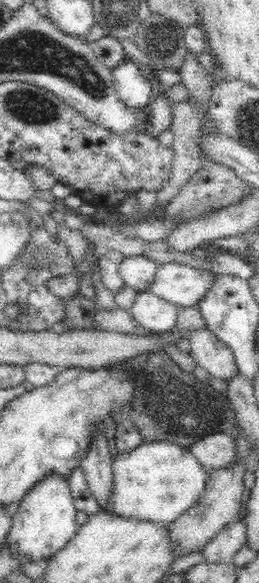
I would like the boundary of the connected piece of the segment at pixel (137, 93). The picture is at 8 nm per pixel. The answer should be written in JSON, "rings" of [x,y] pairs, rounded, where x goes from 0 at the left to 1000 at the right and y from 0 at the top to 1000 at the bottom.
{"rings":[[[517,105],[436,118],[444,158],[463,175],[517,190],[571,184],[595,168],[575,132],[564,118]]]}

